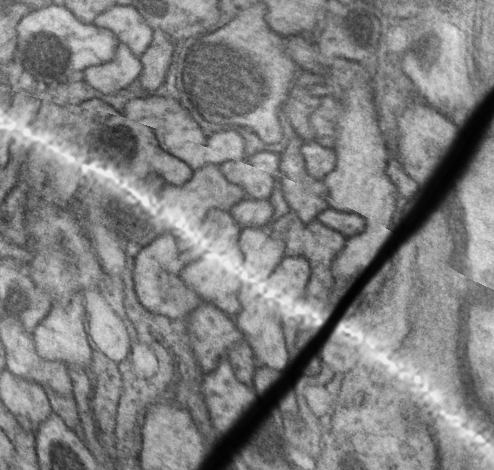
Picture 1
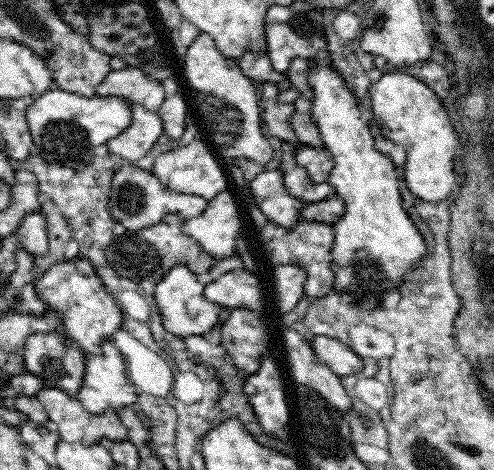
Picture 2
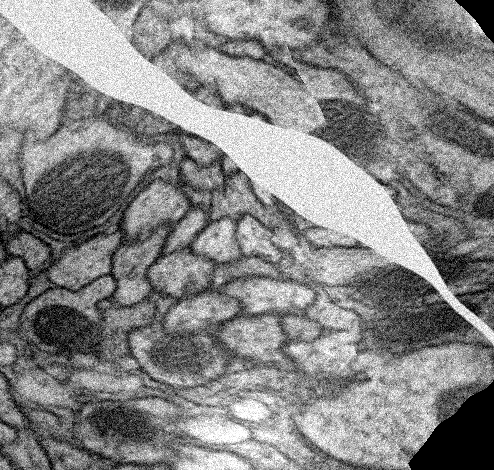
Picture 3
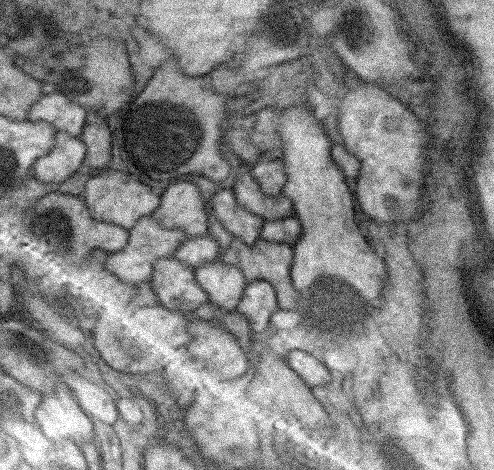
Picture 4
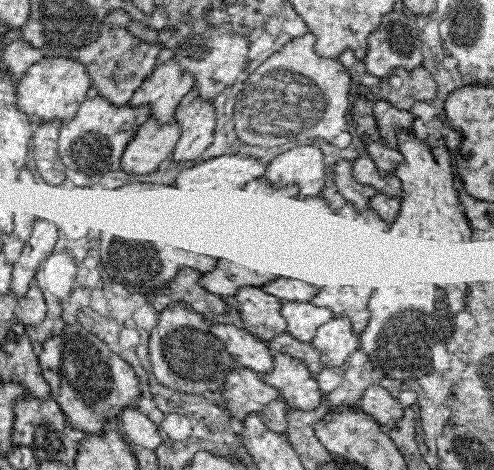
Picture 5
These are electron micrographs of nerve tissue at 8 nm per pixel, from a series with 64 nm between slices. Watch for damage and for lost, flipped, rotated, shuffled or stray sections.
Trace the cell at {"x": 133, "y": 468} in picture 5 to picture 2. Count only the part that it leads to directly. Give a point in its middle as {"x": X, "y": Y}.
{"x": 106, "y": 387}

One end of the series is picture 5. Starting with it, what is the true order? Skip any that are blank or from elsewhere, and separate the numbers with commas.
5, 3, 4, 1, 2

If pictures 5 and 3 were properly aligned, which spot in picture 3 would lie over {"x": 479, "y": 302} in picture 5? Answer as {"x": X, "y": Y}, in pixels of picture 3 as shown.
{"x": 371, "y": 84}

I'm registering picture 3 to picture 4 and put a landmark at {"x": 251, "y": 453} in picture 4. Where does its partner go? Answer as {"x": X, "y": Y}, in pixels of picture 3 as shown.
{"x": 358, "y": 322}

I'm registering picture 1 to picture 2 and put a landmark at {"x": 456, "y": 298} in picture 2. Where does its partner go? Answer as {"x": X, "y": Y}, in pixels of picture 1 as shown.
{"x": 405, "y": 326}

